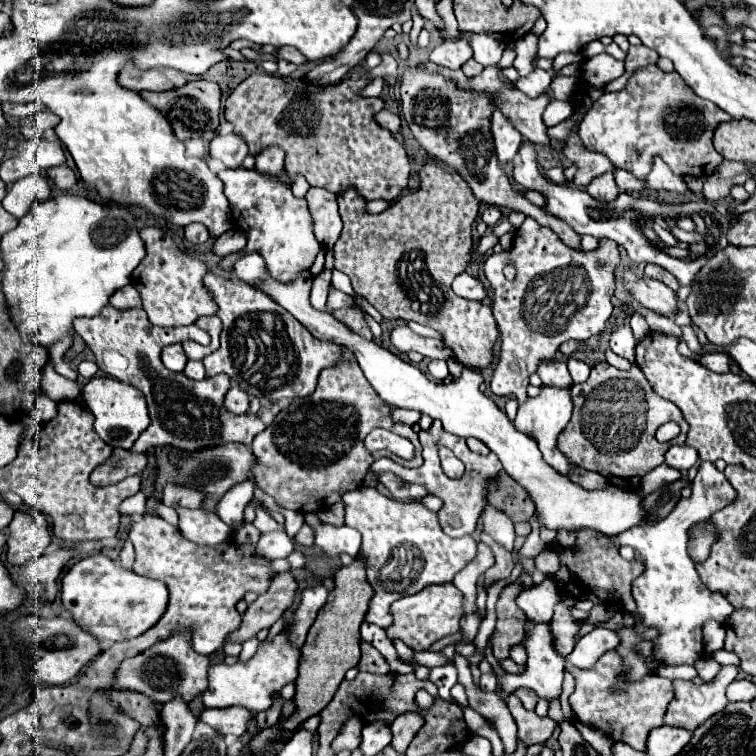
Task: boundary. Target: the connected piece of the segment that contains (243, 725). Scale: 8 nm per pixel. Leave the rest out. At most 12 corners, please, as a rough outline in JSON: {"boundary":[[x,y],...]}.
{"boundary":[[207,708],[201,720],[223,736],[241,736],[255,712]]}

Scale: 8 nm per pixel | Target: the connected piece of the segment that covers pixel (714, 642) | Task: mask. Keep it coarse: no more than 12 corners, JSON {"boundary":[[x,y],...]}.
{"boundary":[[713,619],[703,624],[705,654],[723,648],[725,626]]}

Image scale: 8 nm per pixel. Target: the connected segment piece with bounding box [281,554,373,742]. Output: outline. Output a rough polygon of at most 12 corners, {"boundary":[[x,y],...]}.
{"boundary":[[359,554],[301,648],[287,742],[361,658],[373,598]]}

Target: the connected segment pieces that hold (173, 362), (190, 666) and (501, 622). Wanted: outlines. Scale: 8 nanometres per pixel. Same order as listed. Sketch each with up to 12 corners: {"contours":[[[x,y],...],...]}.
{"contours":[[[171,344],[161,358],[169,370],[183,372],[187,364],[181,344]],[[183,630],[121,662],[119,690],[157,704],[207,688],[211,658]],[[518,578],[497,600],[493,656],[509,658],[509,648],[525,636],[525,612],[515,604]]]}

